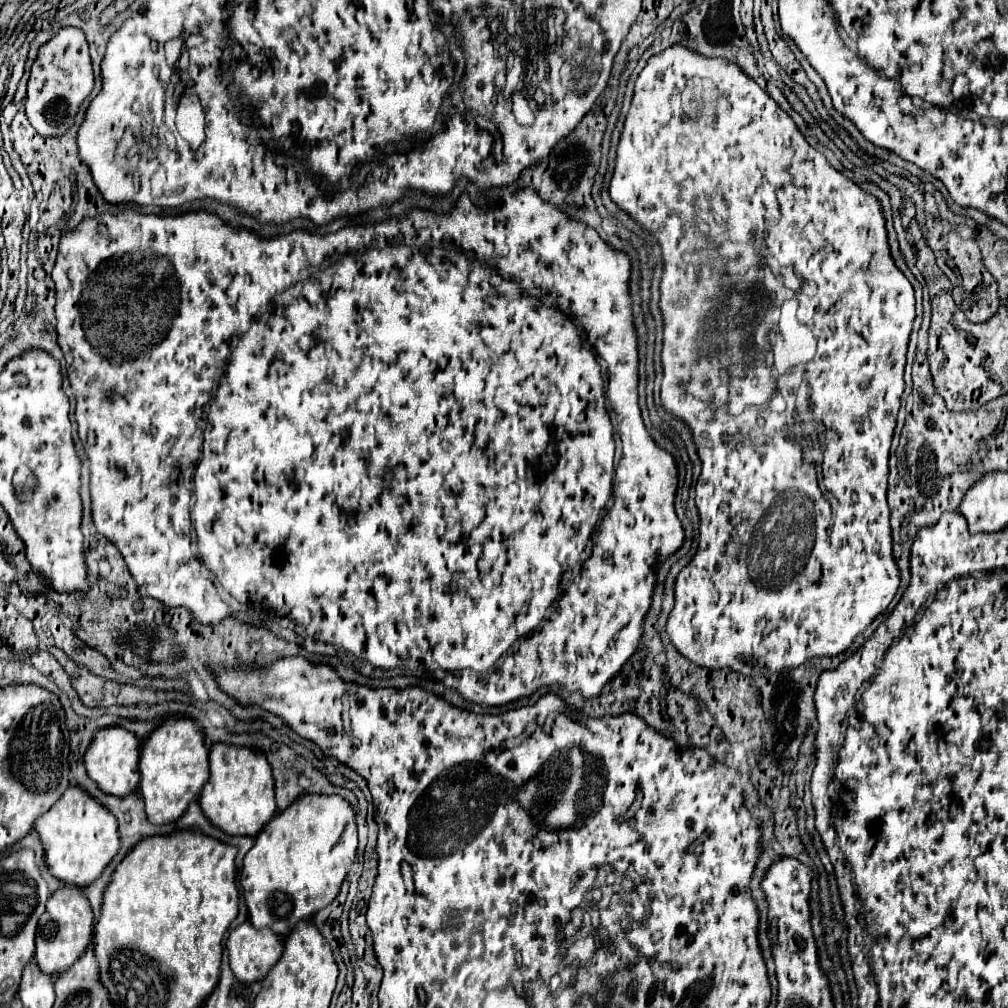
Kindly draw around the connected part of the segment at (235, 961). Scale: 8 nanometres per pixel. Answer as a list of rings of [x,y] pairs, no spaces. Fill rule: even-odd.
[[[249,922],[237,926],[227,938],[229,964],[237,980],[257,982],[263,980],[269,968],[283,952],[283,940],[269,928],[257,930]]]

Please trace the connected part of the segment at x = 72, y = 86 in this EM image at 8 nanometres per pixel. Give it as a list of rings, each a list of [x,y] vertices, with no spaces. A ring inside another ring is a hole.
[[[61,28],[49,42],[45,42],[31,68],[27,84],[27,118],[41,136],[61,136],[75,120],[81,102],[93,90],[93,72],[89,60],[89,46],[83,30]]]

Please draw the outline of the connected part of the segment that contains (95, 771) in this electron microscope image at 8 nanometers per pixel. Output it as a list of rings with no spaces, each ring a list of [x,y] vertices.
[[[107,726],[105,730],[99,730],[83,756],[89,778],[93,778],[105,794],[127,796],[135,792],[139,784],[139,770],[137,770],[139,746],[141,742],[137,740],[137,736],[121,726]]]

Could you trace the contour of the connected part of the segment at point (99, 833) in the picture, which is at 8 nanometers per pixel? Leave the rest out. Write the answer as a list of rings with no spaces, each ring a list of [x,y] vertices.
[[[69,786],[55,806],[51,806],[51,810],[35,822],[35,830],[39,832],[49,872],[57,880],[79,888],[85,888],[97,880],[119,850],[117,818],[113,818],[113,814],[109,814],[101,802],[85,794],[85,790],[79,786]]]

